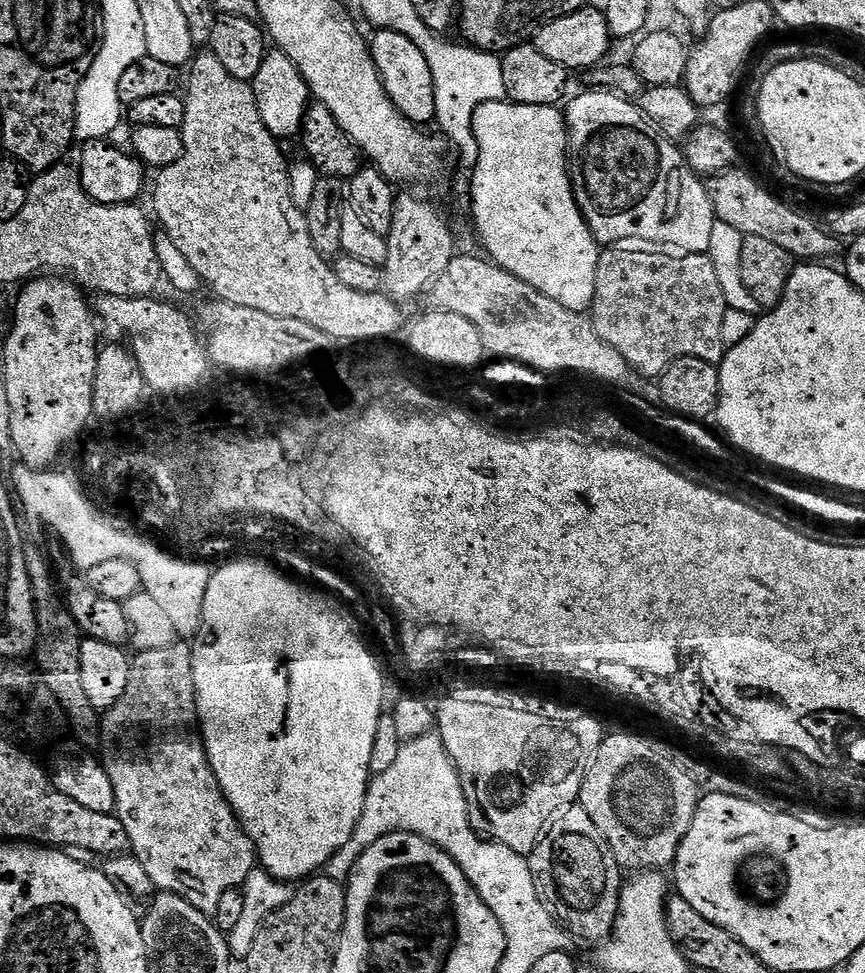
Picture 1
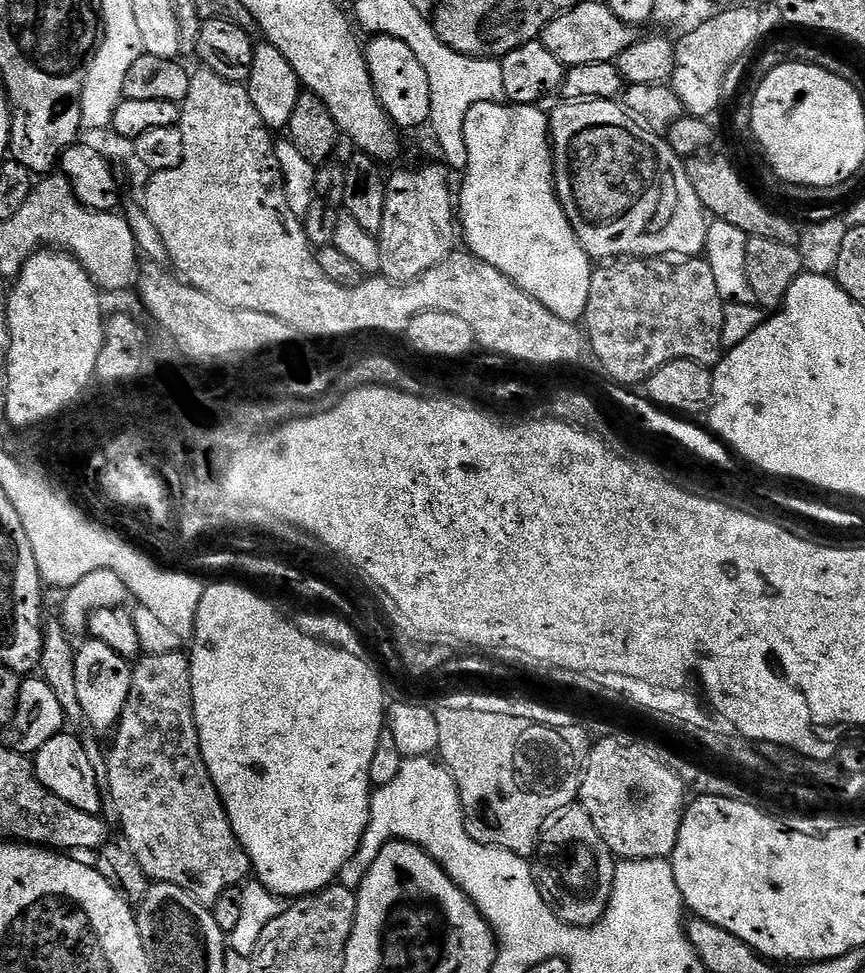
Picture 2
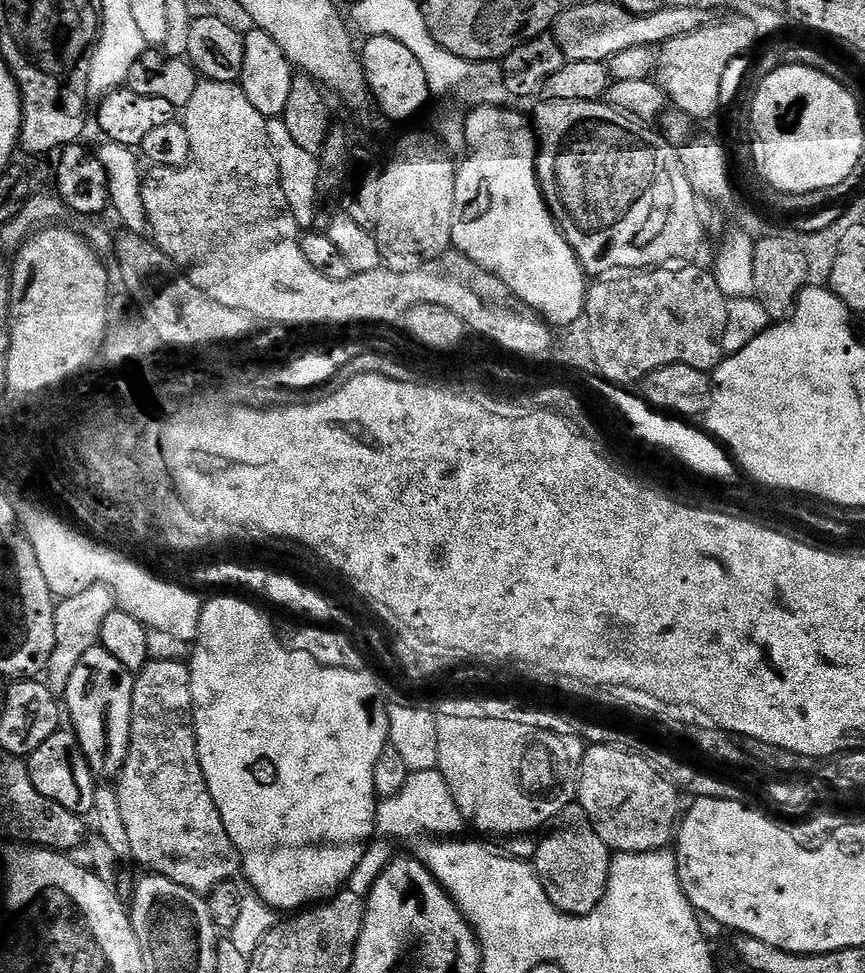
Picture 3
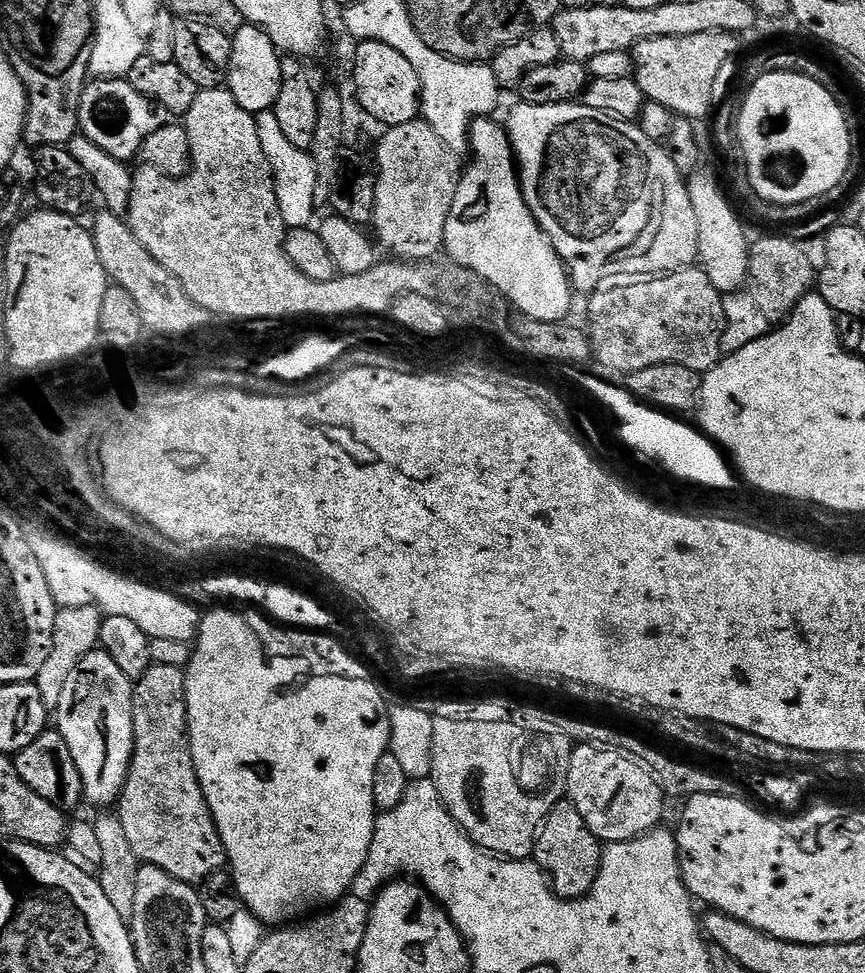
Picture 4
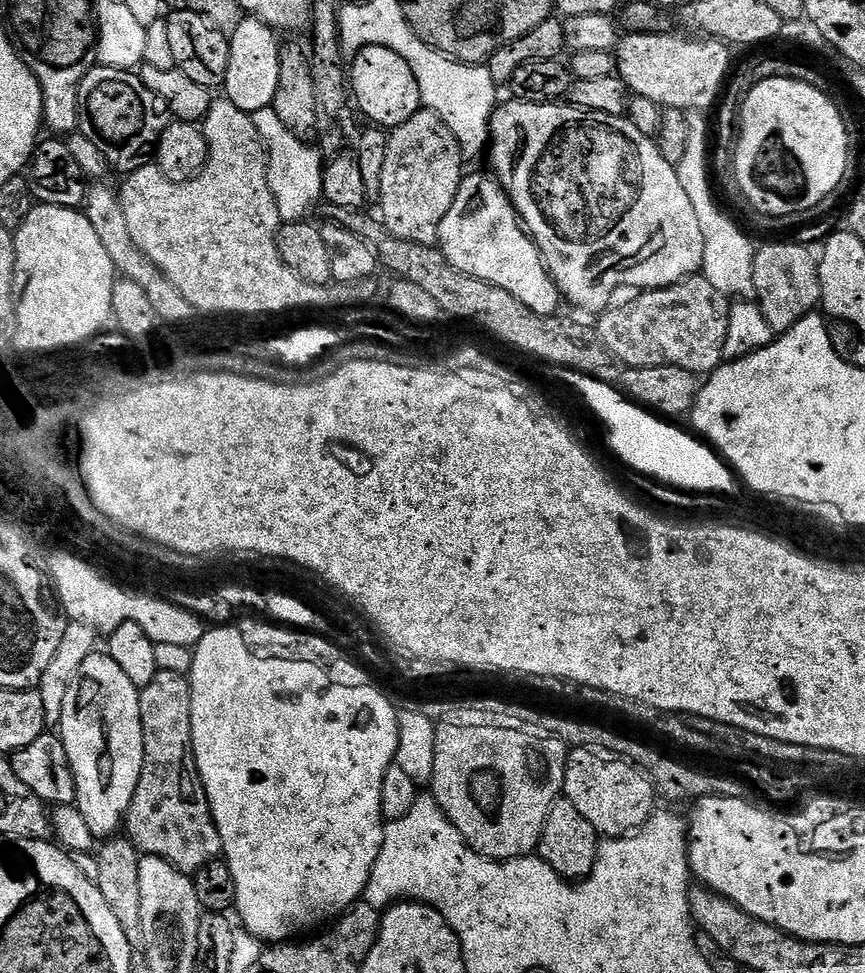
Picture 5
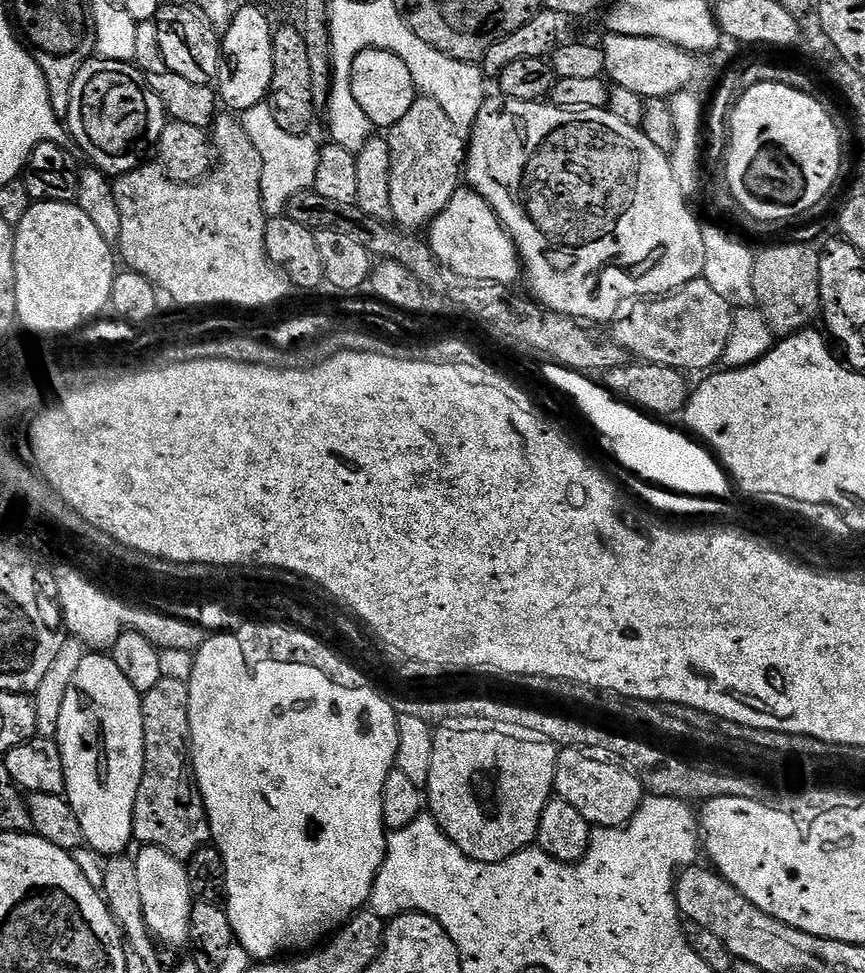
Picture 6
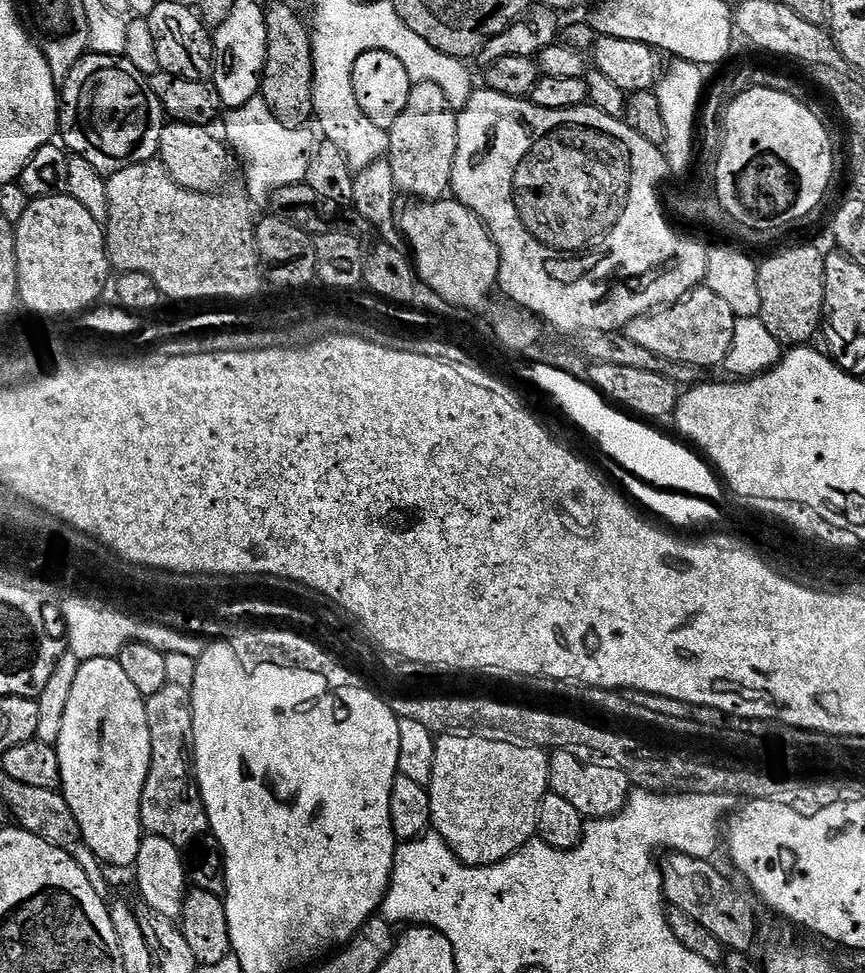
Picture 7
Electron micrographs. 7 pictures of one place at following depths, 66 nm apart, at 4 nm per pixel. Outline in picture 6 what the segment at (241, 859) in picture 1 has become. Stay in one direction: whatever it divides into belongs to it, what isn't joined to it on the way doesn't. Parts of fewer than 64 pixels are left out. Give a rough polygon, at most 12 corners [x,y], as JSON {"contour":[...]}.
{"contour":[[188,685],[143,693],[132,834],[187,861],[212,831]]}

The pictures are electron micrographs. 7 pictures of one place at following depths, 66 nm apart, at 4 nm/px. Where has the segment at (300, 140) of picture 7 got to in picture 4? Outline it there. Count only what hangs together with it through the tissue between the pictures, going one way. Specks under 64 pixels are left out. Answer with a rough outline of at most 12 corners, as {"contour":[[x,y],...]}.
{"contour":[[275,111],[256,116],[285,229],[313,227],[318,170]]}

